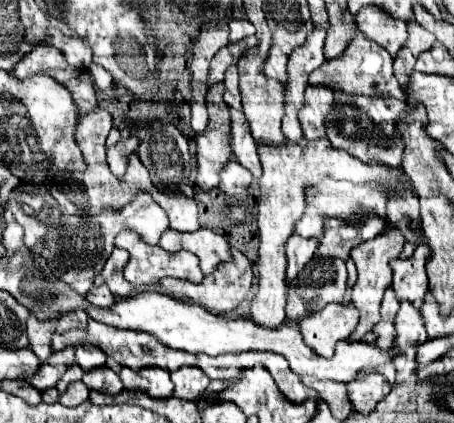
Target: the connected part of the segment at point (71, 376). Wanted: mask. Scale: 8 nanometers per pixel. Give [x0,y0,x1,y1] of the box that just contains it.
[57,364,85,394]

